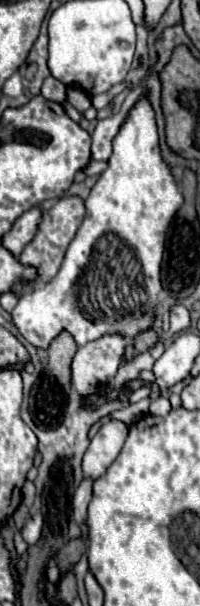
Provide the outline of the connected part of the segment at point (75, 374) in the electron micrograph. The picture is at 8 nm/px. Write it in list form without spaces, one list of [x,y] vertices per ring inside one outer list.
[[[106,334],[94,342],[78,348],[72,362],[72,380],[76,390],[86,398],[86,404],[94,400],[98,384],[108,382],[124,356],[126,338],[120,334]]]

